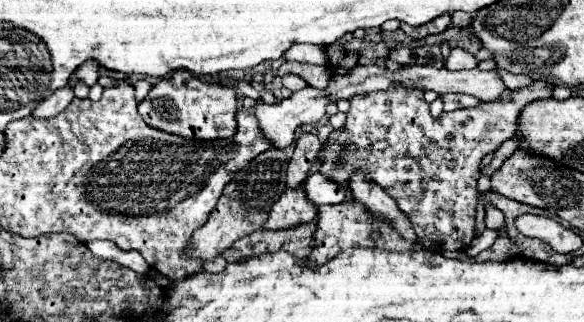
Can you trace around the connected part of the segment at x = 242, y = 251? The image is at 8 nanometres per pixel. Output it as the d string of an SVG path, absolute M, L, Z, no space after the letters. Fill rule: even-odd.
M311 221L305 225L297 225L293 229L275 229L275 231L259 229L233 243L227 249L227 253L221 253L221 257L229 263L275 251L287 251L295 257L309 257L309 251L313 251L315 227L317 223Z

